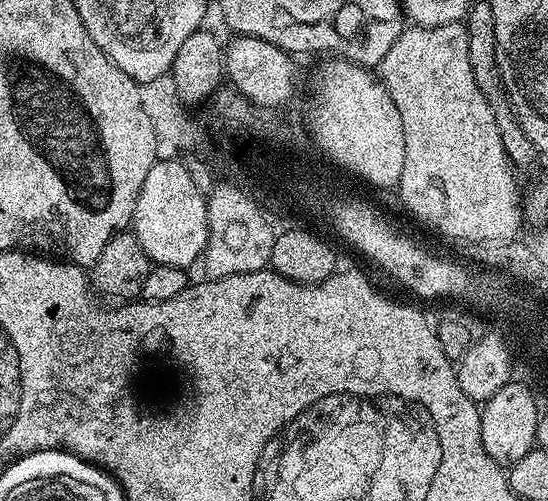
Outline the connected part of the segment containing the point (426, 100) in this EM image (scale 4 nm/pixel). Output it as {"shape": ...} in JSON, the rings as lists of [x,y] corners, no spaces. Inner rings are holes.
{"shape":[[[463,23],[433,28],[405,27],[394,46],[390,46],[386,58],[382,58],[378,75],[386,90],[390,90],[390,98],[394,98],[394,106],[398,106],[398,114],[402,117],[406,162],[402,166],[398,193],[409,214],[417,216],[426,227],[441,232],[445,241],[451,236],[476,240],[519,237],[522,232],[522,188],[516,185],[494,111],[474,80],[467,27]]]}

